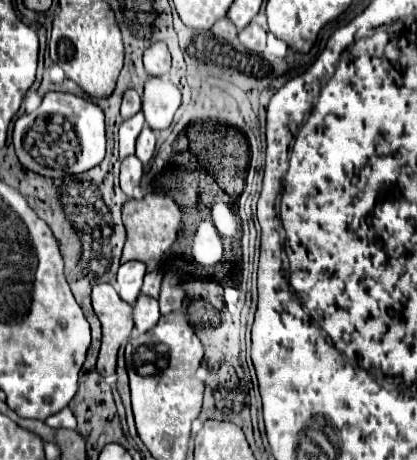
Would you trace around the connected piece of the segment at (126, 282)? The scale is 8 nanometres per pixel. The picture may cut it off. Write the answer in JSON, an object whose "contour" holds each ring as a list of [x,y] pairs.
{"contour":[[[127,262],[119,268],[115,290],[125,302],[135,304],[139,290],[141,290],[141,284],[143,284],[143,274],[145,274],[143,262]]]}

